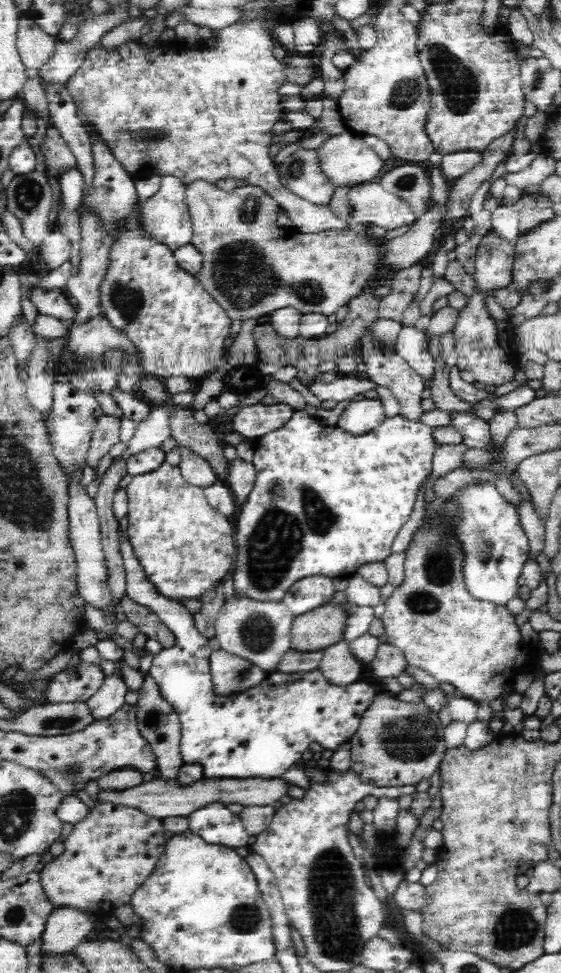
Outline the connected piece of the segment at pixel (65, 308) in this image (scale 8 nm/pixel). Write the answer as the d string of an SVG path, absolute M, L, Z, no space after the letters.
M60 289L51 292L37 291L30 294L30 300L44 316L52 316L56 320L63 320L69 324L72 324L75 319L76 308L70 304L68 296Z

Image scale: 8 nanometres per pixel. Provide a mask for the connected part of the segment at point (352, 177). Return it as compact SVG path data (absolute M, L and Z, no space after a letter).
M352 130L330 136L317 152L322 171L336 187L370 182L380 176L384 166L378 154Z

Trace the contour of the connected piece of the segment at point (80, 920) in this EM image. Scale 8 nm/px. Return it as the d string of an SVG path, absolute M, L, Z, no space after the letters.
M54 907L41 935L41 953L73 952L73 948L90 934L94 922L98 919L94 913L76 907Z

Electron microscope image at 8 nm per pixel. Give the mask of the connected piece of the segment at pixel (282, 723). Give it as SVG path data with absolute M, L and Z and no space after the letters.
M118 527L116 529L117 541L119 544L119 549L123 558L123 565L125 566L125 577L126 577L126 592L127 596L130 597L136 604L145 606L152 614L155 614L160 620L176 635L176 646L172 648L164 648L159 653L153 655L152 665L149 668L148 674L154 679L158 687L160 687L161 696L170 704L174 711L178 714L179 722L181 723L181 744L180 744L180 753L183 759L183 762L186 764L192 764L200 762L204 766L204 777L206 778L278 778L284 772L288 771L292 766L301 762L302 755L305 751L309 750L309 745L311 742L318 742L323 749L333 751L336 748L340 748L342 744L345 744L346 741L350 740L352 736L358 731L360 727L362 718L364 714L369 710L369 706L372 705L372 702L377 698L378 692L375 690L374 684L356 682L349 686L338 687L332 686L328 681L321 676L319 670L312 670L312 672L300 672L300 673L280 673L272 672L268 673L267 677L264 678L264 681L261 682L260 686L251 688L248 693L243 693L240 697L236 699L227 699L224 701L222 697L216 699L214 697L214 691L212 691L212 680L209 673L209 656L211 655L211 650L209 649L208 640L201 636L200 633L194 628L193 620L191 613L186 609L185 605L182 602L176 601L176 599L170 599L158 592L154 582L150 581L148 574L144 573L142 569L142 563L140 559L136 557L136 551L134 551L134 545L130 541L128 536L128 531L126 528Z

